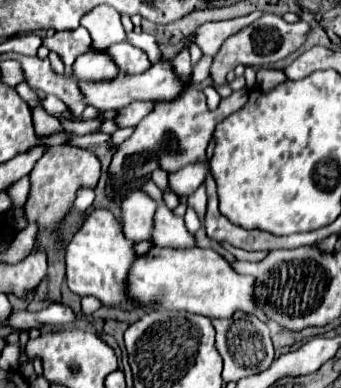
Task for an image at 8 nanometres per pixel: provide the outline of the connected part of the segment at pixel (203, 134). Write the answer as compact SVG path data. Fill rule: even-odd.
M188 48L183 53L177 53L171 59L171 67L175 75L185 83L183 93L179 97L173 97L171 101L155 101L153 111L139 121L135 127L133 135L129 141L123 141L111 161L109 173L123 185L133 183L135 179L147 177L155 169L165 169L167 173L179 171L181 167L195 163L195 161L205 161L205 149L213 137L215 125L229 117L232 113L241 109L248 101L247 91L233 91L233 93L221 101L218 111L207 111L206 97L204 93L190 85L191 77L191 58Z

